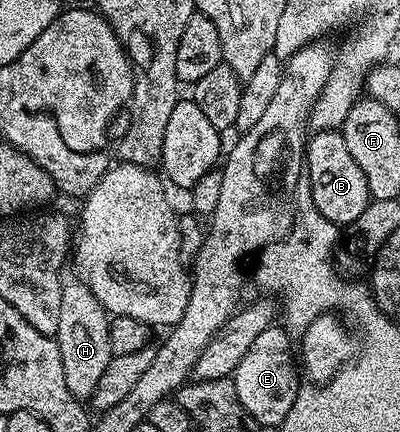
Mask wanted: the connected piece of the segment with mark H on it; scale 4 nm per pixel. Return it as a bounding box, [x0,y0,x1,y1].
[54,279,113,401]

